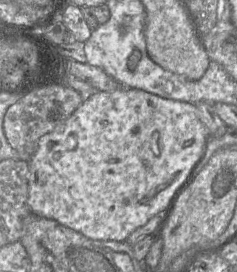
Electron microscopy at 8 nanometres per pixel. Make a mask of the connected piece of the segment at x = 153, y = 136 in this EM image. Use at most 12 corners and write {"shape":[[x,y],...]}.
{"shape":[[96,91],[28,161],[27,204],[126,241],[205,153],[195,104]]}

